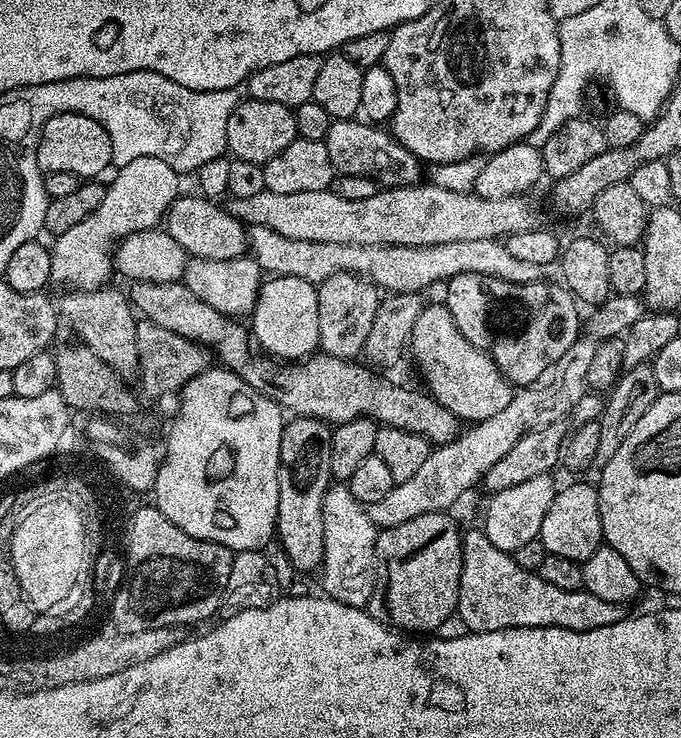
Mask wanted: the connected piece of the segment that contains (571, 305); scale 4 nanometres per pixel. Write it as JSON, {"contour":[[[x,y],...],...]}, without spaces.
{"contour":[[[458,274],[447,281],[448,289],[444,292],[442,303],[450,310],[458,330],[462,330],[465,338],[488,353],[513,386],[521,386],[541,377],[582,336],[581,309],[576,297],[559,283],[550,283],[538,281],[519,285],[500,278],[487,277],[486,274]]]}

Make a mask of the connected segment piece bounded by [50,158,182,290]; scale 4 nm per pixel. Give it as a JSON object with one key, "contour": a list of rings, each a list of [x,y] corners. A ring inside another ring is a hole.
{"contour":[[[134,158],[134,162],[129,164],[121,164],[115,169],[116,177],[112,181],[107,181],[104,189],[104,197],[102,198],[102,206],[98,206],[98,210],[94,210],[94,214],[90,214],[90,218],[82,218],[82,222],[78,222],[78,226],[73,226],[71,230],[66,230],[66,234],[55,237],[54,243],[51,245],[52,249],[52,265],[50,266],[50,274],[52,275],[52,284],[58,286],[61,284],[61,289],[64,290],[83,290],[86,288],[102,288],[109,283],[108,280],[112,274],[114,276],[114,245],[121,238],[129,236],[131,232],[138,230],[146,230],[147,228],[155,228],[168,215],[168,208],[181,195],[180,180],[182,180],[181,173],[176,172],[170,166],[166,166],[166,162],[162,162],[162,158]]]}

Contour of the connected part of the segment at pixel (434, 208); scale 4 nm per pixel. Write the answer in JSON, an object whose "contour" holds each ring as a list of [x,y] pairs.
{"contour":[[[421,182],[417,185],[410,187],[398,187],[381,189],[371,198],[364,198],[361,201],[347,201],[346,198],[340,198],[334,194],[331,189],[326,191],[311,191],[310,194],[274,194],[273,192],[265,190],[262,194],[254,194],[254,198],[231,198],[227,201],[226,209],[228,213],[234,216],[234,218],[241,221],[245,226],[253,226],[258,224],[260,226],[269,227],[270,230],[277,231],[278,234],[286,235],[288,238],[302,239],[307,242],[330,242],[330,243],[342,243],[348,245],[360,245],[360,246],[416,246],[422,247],[424,245],[436,245],[446,242],[464,241],[464,240],[484,240],[500,237],[506,238],[510,233],[521,232],[522,230],[530,230],[541,225],[540,212],[535,208],[531,197],[527,195],[523,196],[507,196],[500,199],[484,199],[477,195],[475,192],[462,192],[460,190],[454,190],[452,188],[446,188],[444,186],[432,186],[427,182]]]}

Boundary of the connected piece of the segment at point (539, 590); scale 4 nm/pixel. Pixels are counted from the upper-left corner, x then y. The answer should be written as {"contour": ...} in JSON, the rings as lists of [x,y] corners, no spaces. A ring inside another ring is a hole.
{"contour":[[[483,530],[465,531],[460,541],[460,553],[462,578],[456,612],[458,620],[460,616],[468,632],[501,632],[507,628],[561,628],[585,632],[598,630],[598,626],[614,626],[614,622],[625,619],[625,605],[606,602],[606,598],[598,598],[583,590],[558,590],[555,586],[550,586],[550,582],[542,582],[539,574],[531,567],[523,568],[513,553],[498,550],[498,546],[494,546],[494,542],[486,538]]]}

